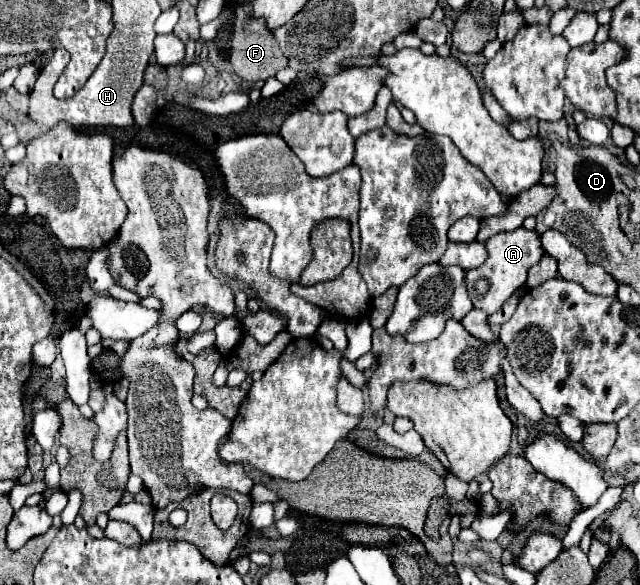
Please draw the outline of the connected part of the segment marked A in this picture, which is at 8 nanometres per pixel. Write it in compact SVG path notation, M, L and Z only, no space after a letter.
M516 228L512 232L502 232L486 240L488 248L488 260L466 272L466 286L468 294L472 298L474 308L484 310L488 316L494 314L518 288L526 284L528 270L546 254L542 244L540 244L540 234L536 230L526 230L526 228Z

